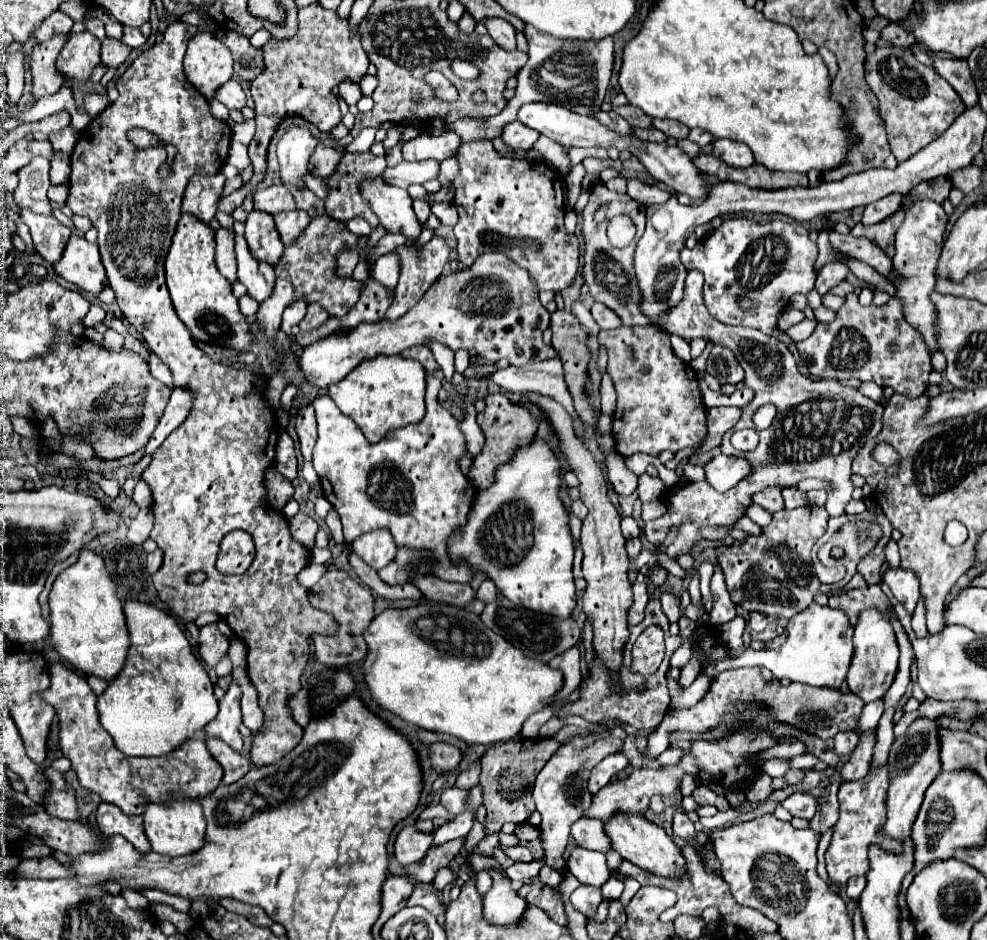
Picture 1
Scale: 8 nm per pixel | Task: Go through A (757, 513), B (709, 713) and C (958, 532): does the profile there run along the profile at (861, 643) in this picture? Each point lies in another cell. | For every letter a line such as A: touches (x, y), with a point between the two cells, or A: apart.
A: apart
B: touches (858, 696)
C: apart

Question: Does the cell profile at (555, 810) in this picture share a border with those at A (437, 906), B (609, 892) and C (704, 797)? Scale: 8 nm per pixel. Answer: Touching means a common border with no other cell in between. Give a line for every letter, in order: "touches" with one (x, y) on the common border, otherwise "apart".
A: apart
B: apart
C: apart

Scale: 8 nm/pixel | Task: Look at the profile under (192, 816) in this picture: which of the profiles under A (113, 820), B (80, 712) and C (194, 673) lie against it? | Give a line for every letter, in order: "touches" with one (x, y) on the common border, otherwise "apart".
A: touches (145, 833)
B: touches (168, 802)
C: apart

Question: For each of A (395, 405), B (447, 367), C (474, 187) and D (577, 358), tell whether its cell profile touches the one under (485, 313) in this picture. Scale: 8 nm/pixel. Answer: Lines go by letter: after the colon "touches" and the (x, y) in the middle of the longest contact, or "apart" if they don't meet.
A: touches (362, 362)
B: touches (441, 344)
C: touches (513, 262)
D: touches (554, 349)

